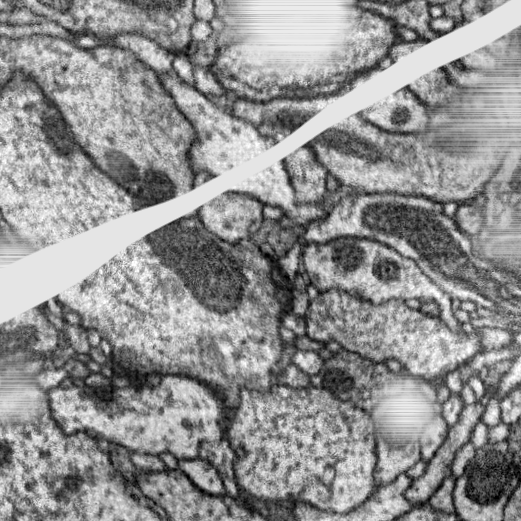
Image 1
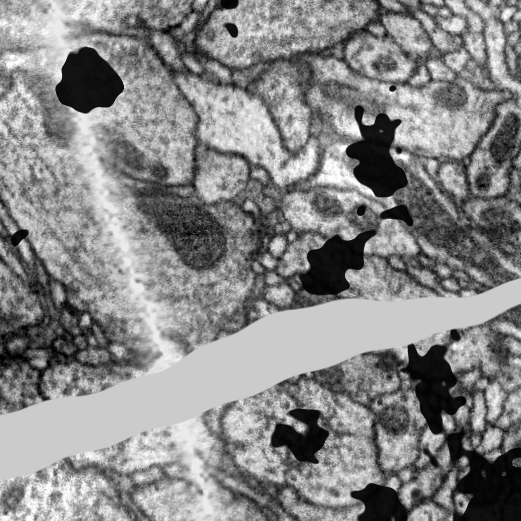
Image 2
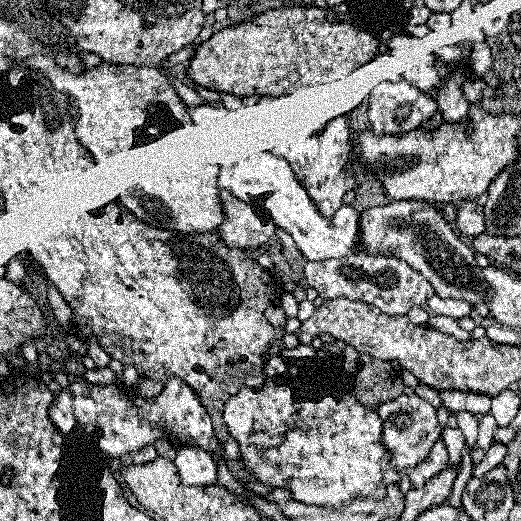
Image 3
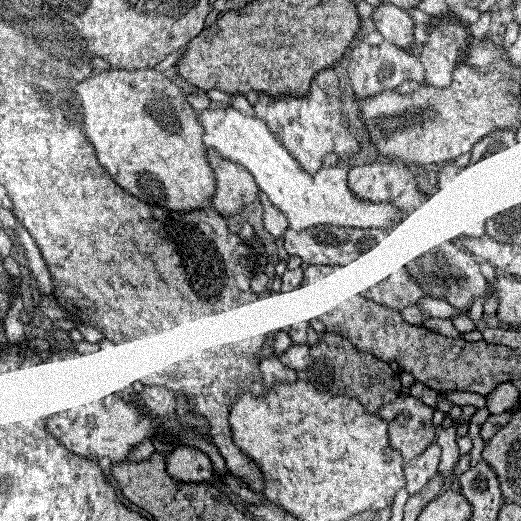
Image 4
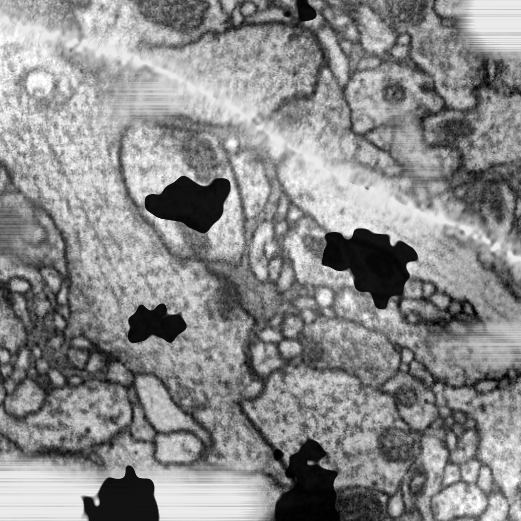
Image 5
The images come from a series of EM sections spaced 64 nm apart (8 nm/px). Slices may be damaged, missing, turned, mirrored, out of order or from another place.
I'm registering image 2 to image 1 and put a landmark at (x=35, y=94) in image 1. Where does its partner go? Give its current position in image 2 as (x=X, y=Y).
(x=42, y=101)

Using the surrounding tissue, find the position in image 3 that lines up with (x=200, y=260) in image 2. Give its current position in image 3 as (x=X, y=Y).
(x=217, y=307)

